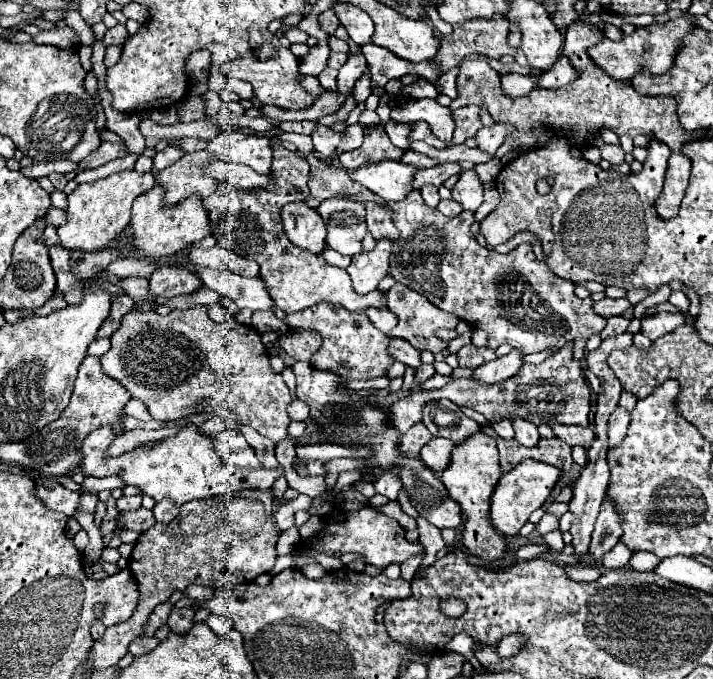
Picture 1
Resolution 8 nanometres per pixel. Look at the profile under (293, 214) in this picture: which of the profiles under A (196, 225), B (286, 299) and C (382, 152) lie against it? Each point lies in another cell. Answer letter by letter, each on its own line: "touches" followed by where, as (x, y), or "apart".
A: apart
B: touches (286, 233)
C: apart

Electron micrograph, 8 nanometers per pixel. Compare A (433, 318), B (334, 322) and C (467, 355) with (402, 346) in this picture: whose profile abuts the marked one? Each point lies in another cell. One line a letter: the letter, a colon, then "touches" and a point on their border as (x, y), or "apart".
A: touches (408, 342)
B: touches (388, 351)
C: apart

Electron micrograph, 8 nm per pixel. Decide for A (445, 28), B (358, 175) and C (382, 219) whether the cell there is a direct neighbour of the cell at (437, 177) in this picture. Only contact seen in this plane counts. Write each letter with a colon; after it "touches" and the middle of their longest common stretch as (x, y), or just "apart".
A: apart
B: touches (412, 180)
C: apart

